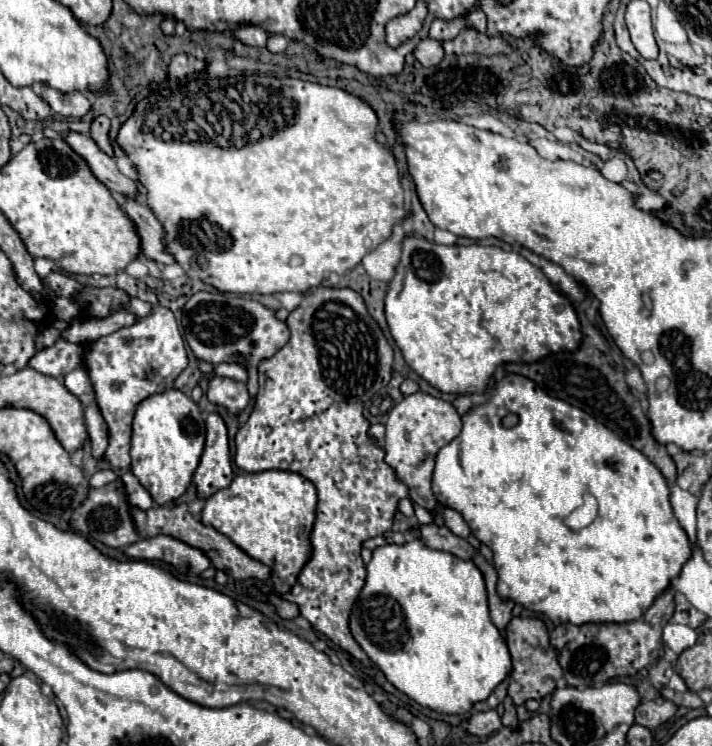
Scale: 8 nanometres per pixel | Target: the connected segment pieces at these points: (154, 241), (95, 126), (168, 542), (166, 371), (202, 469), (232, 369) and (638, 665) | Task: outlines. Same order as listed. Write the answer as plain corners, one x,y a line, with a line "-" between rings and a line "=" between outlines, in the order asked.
126,200
122,202
122,208
138,226
144,256
154,262
176,264
174,256
166,252
166,244
162,244
162,222
154,216
154,212
140,200
=
98,116
94,122
92,122
92,140
98,144
98,148
102,152
106,152
108,156
114,156
114,150
112,150
112,144
110,144
110,138
108,138
108,130
110,130
110,120
106,116
=
164,534
138,540
126,548
126,554
136,560
168,562
182,574
200,574
210,566
210,560
204,552
198,552
198,548
190,548
190,544
182,544
182,540
174,540
172,536
=
156,306
154,312
140,322
142,324
120,328
118,332
92,342
86,350
88,376
94,386
98,408
110,430
106,460
118,468
130,466
132,420
138,404
152,394
162,394
164,390
170,390
180,372
188,368
186,344
180,336
178,322
168,308
=
210,412
206,418
206,448
196,468
194,482
200,498
210,498
232,482
228,428
218,412
=
218,364
214,368
212,374
208,374
208,378
212,376
226,376
226,378
232,378
232,380
240,380
240,382
246,382
248,374
246,374
246,368
240,366
240,364
=
666,590
648,612
628,624
560,624
550,634
550,644
558,650
558,662
564,670
564,680
572,688
590,688
612,682
620,676
634,676
650,668
662,652
662,628
674,614
672,590

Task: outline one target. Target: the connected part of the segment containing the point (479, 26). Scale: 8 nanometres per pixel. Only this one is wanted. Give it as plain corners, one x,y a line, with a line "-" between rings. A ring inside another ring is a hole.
474,8
468,16
468,24
474,28
474,30
478,30
478,32
486,32
486,14
482,12
482,8

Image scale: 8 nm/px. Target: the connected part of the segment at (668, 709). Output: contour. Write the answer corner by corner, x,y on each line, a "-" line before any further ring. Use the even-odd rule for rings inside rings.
662,700
662,702
642,702
636,708
636,722
648,730
658,730
664,722
668,722
676,714
678,706

